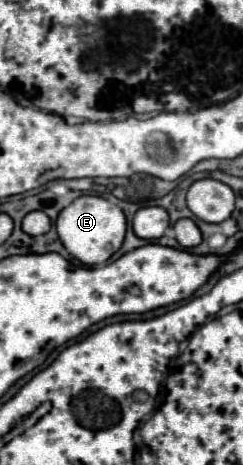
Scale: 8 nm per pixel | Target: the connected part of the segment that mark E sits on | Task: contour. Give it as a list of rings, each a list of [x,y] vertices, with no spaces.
[[[80,196],[60,212],[56,220],[56,232],[72,258],[80,260],[86,266],[96,266],[104,264],[122,246],[126,232],[126,216],[116,204],[108,202],[106,198]]]

